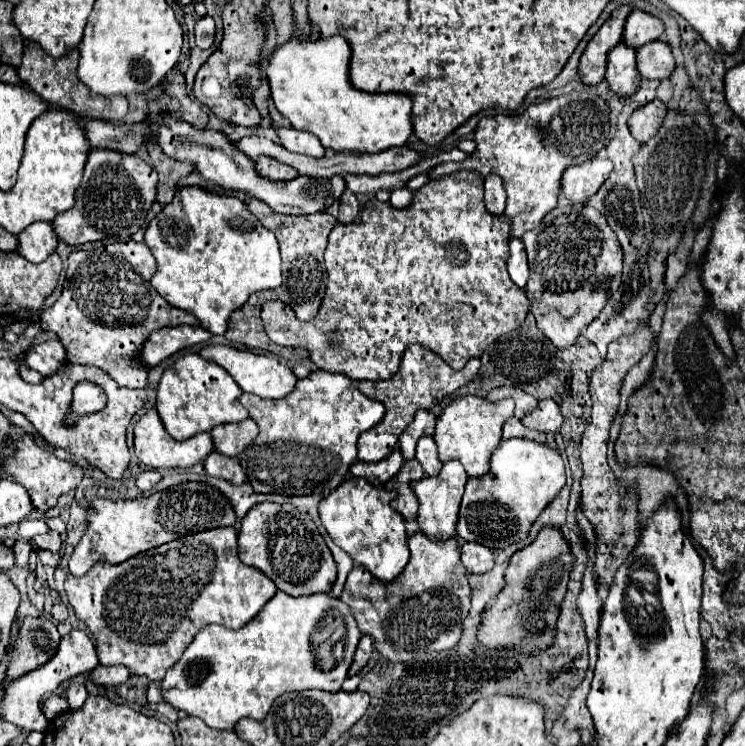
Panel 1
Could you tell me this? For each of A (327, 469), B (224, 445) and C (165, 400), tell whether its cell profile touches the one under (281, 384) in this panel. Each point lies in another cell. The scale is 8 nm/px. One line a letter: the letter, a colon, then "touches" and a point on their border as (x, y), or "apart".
A: touches (272, 398)
B: apart
C: touches (224, 369)

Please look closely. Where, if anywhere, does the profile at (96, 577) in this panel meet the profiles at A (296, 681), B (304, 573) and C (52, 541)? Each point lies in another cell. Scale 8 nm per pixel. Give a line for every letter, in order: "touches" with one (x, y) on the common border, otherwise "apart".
A: touches (216, 624)
B: touches (251, 565)
C: apart

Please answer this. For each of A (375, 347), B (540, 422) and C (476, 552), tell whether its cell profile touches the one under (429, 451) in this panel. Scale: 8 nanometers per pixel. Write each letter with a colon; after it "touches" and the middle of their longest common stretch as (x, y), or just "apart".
A: apart
B: apart
C: apart

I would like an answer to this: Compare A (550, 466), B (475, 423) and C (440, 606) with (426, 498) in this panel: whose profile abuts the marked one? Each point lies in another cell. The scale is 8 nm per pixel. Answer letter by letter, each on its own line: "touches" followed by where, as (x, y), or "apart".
A: touches (459, 510)
B: touches (460, 463)
C: touches (439, 539)

